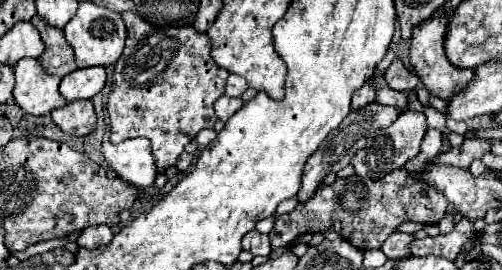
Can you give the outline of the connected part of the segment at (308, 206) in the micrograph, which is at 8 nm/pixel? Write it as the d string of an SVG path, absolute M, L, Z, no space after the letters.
M395 169L389 175L383 177L383 181L373 179L361 179L361 177L347 177L337 179L333 185L323 185L315 191L315 197L311 201L303 201L291 211L289 215L283 215L275 221L271 237L273 251L299 239L305 233L317 233L323 229L333 229L341 237L345 237L351 245L357 249L381 249L383 241L397 231L397 227L405 221L415 223L439 223L445 215L447 199L443 193L439 193L435 187L423 181L423 169L421 171L407 171Z

